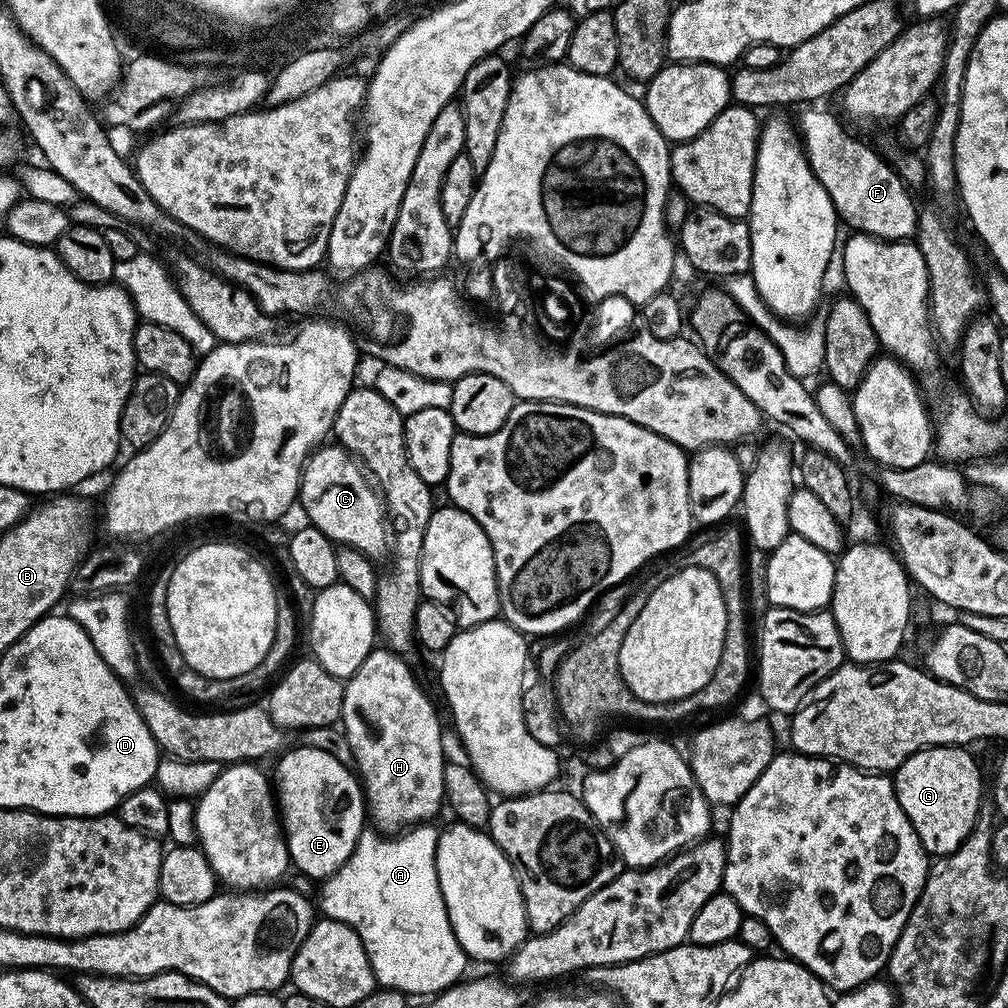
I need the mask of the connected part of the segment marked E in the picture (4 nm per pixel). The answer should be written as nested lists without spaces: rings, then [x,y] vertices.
[[[289,747],[275,761],[274,796],[278,801],[278,816],[295,871],[313,878],[327,878],[348,861],[360,833],[365,831],[364,789],[345,761],[334,758],[326,750],[299,747]]]

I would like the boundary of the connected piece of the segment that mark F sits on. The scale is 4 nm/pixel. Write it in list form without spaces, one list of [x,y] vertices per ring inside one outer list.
[[[808,106],[798,120],[798,135],[812,173],[830,194],[837,217],[852,227],[853,233],[864,232],[879,240],[911,241],[916,235],[918,207],[904,179],[868,144],[851,136],[840,125],[841,117],[827,112],[824,106]]]

